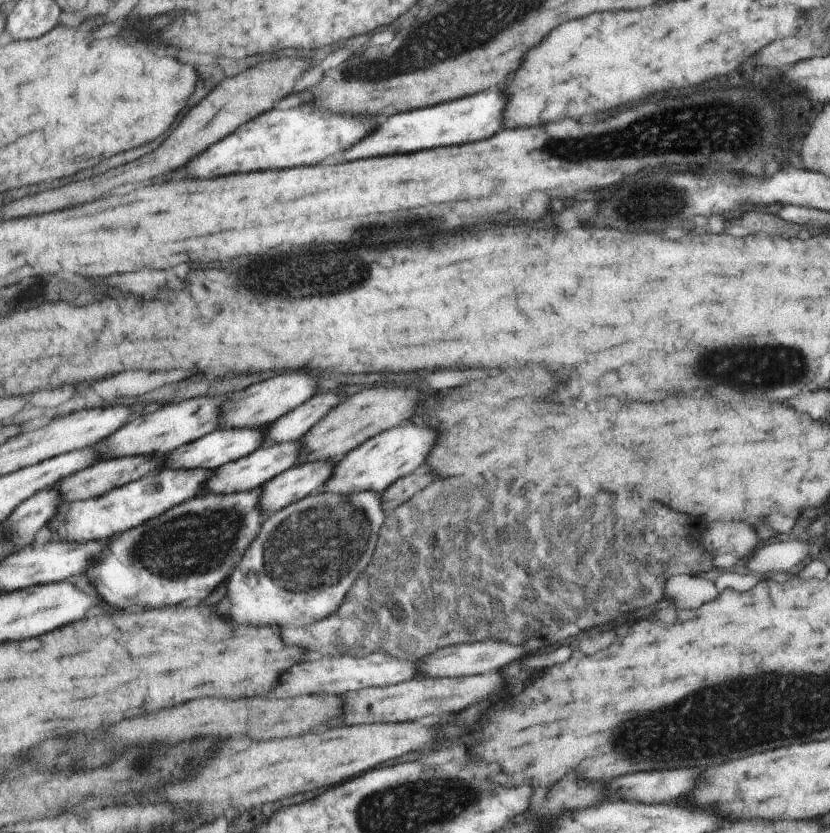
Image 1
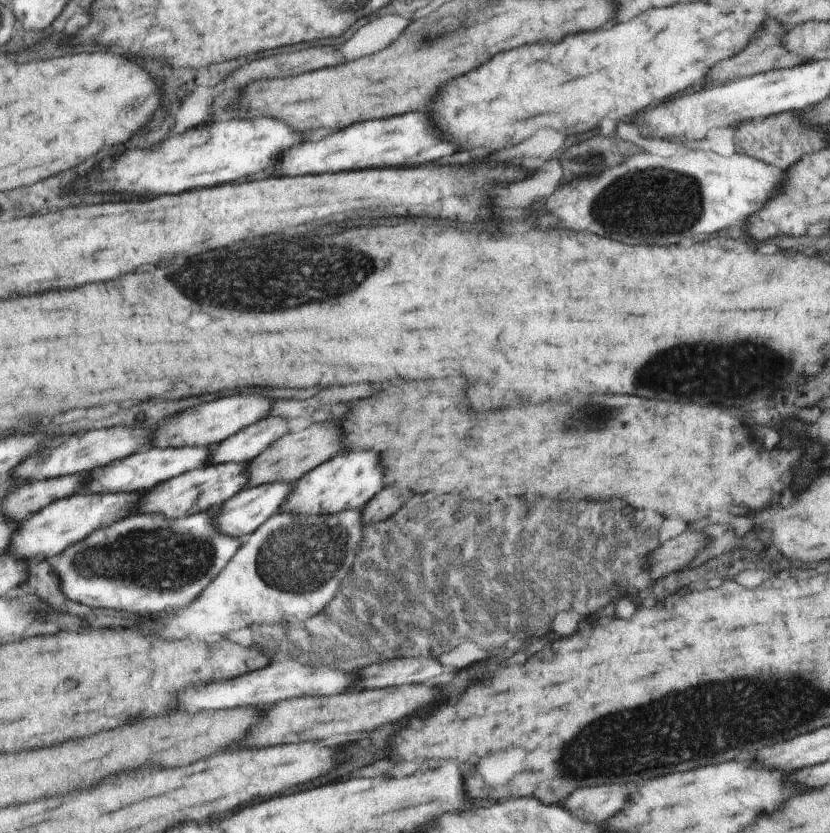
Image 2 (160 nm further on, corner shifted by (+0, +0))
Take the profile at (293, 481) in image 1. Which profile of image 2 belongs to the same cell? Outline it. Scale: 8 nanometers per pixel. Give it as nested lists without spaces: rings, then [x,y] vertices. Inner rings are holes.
[[[267,483],[252,489],[243,489],[233,498],[227,499],[220,507],[213,507],[211,510],[218,510],[216,526],[226,535],[231,537],[247,536],[253,534],[264,522],[267,522],[273,515],[280,512],[280,506],[285,502],[288,494],[291,494],[293,483]]]

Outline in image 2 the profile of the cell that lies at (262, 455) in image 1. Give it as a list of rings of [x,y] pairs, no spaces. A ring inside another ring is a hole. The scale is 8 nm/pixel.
[[[223,463],[190,470],[147,490],[138,508],[139,514],[166,515],[168,519],[188,517],[220,507],[248,483],[247,463]]]

